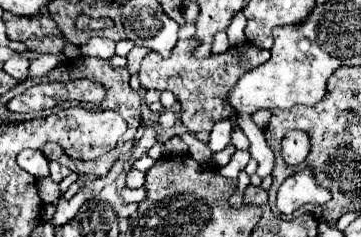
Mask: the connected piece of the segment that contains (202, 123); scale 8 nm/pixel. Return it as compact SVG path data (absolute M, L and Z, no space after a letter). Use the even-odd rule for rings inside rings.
M245 43L245 45L241 45L241 47L231 47L229 51L219 53L219 55L209 55L207 59L193 59L193 51L173 51L167 61L161 61L161 55L155 53L155 51L151 51L151 53L141 61L141 73L139 73L139 75L141 75L141 87L143 87L143 89L151 89L151 87L153 87L153 89L171 91L173 95L177 95L177 97L179 97L179 105L181 105L181 123L183 123L183 125L189 129L189 133L193 133L199 141L207 143L207 141L209 141L207 137L209 137L213 125L215 125L217 121L221 121L221 119L231 119L231 117L235 115L233 107L229 107L229 103L225 103L225 99L229 97L229 91L233 89L233 85L237 83L237 79L239 79L245 71L249 71L249 69L253 69L253 67L265 63L267 59L269 59L269 51L267 51L267 49L261 49L261 47L255 47L253 43Z

